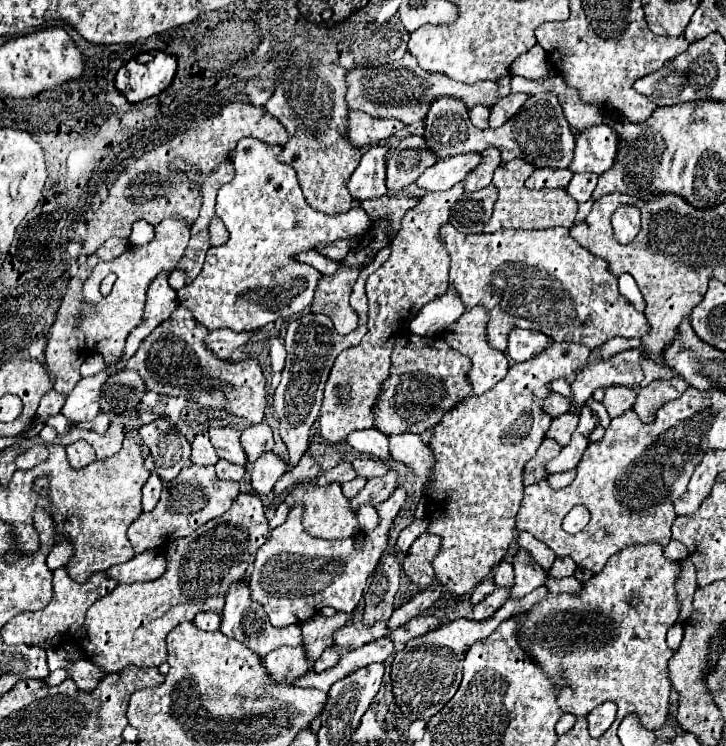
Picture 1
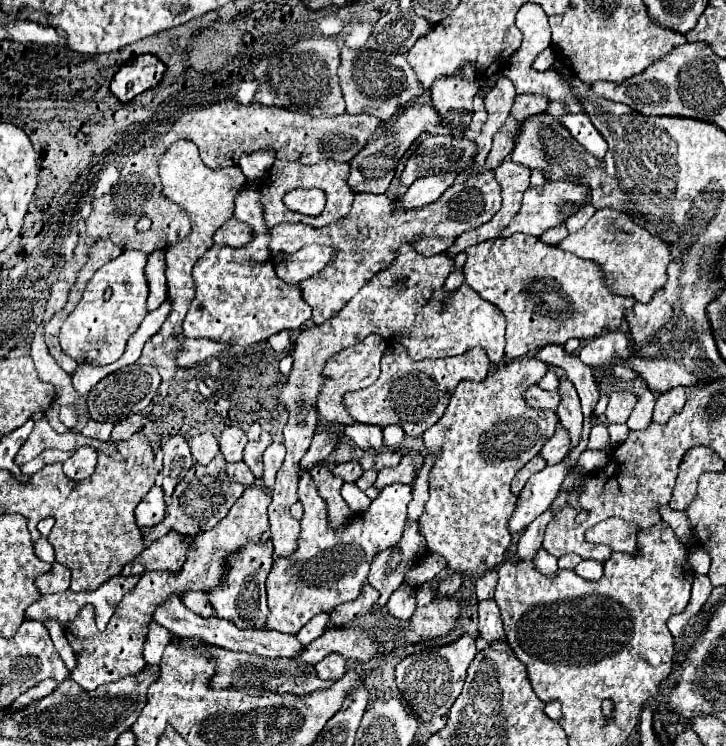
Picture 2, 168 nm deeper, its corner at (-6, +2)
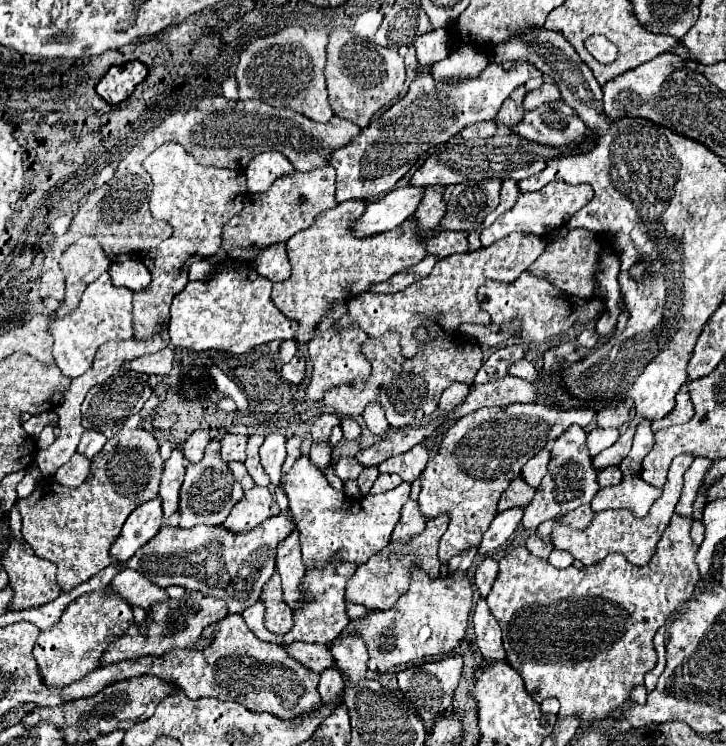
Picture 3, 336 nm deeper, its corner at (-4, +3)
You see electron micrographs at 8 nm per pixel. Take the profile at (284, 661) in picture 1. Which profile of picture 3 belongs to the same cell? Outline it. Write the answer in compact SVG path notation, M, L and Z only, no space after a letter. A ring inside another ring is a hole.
M412 569L412 583L396 605L388 611L374 611L362 621L350 621L348 627L336 637L360 635L370 653L368 669L388 671L394 665L418 661L424 655L448 653L458 645L466 633L468 613L472 609L472 587L466 573L454 573L444 579L430 579L422 569Z

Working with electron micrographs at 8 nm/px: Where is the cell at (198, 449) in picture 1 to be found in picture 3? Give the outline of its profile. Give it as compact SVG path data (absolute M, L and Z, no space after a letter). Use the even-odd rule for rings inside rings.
M194 431L188 441L184 443L182 447L182 453L184 457L190 461L190 463L198 463L202 459L202 453L206 449L206 445L210 443L210 435L206 431Z

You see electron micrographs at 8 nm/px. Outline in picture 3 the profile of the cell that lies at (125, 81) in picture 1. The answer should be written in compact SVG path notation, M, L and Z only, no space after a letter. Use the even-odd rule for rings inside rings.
M128 61L124 65L110 67L110 71L96 85L96 91L110 105L118 105L132 95L136 85L140 85L146 79L146 75L148 75L148 67L144 63Z

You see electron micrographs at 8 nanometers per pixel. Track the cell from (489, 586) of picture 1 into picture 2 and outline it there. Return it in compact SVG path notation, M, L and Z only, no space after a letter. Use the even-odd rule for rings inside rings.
M490 570L490 572L482 574L476 580L476 596L478 596L478 600L490 600L492 598L494 588L496 588L496 580L498 580L496 570Z

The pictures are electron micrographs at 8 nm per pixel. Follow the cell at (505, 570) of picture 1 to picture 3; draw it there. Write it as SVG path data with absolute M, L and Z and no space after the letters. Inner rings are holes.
M674 513L670 525L666 527L666 531L662 533L662 537L660 537L660 541L656 545L656 553L654 553L652 561L648 565L644 565L644 567L630 565L618 553L610 553L600 565L592 565L592 567L584 567L584 569L576 569L576 567L556 569L546 559L532 557L526 547L518 547L514 551L506 553L506 557L500 561L500 573L498 573L498 577L496 577L494 585L492 585L492 591L486 597L486 601L488 601L490 613L496 617L496 621L502 627L502 641L504 641L504 649L506 649L506 661L510 661L510 665L514 665L514 669L522 675L526 691L534 701L538 701L538 697L556 697L560 701L558 717L574 715L574 717L578 717L582 727L592 727L592 725L602 723L612 711L624 707L624 703L630 697L630 689L634 689L636 685L644 685L644 675L650 669L654 669L654 663L656 663L656 649L652 645L654 633L658 631L658 627L662 627L674 615L676 609L682 609L682 605L686 605L686 601L690 601L690 597L694 593L694 585L700 579L698 567L694 563L694 555L696 555L698 547L690 539L690 525L692 525L692 519L686 519L686 517L680 517L680 515Z

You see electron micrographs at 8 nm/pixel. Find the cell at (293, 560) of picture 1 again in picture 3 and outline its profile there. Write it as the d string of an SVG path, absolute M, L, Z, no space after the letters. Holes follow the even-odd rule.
M302 455L294 467L284 477L286 495L290 499L290 513L300 531L302 561L306 565L306 581L302 581L302 605L294 609L294 625L290 633L276 635L268 633L264 625L264 605L254 603L242 613L248 629L262 641L268 643L328 643L338 637L338 633L350 623L346 613L344 589L346 581L354 571L374 553L390 543L394 525L400 519L400 511L410 499L410 483L400 483L398 487L380 495L348 497L334 491L326 477L310 463L308 455Z

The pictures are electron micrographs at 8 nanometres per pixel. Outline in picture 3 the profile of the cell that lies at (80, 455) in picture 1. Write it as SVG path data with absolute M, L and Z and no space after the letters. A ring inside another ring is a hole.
M76 453L68 463L64 463L54 479L62 485L68 485L68 487L78 487L84 483L84 479L88 477L88 471L90 471L90 459L88 457L82 457L82 453Z

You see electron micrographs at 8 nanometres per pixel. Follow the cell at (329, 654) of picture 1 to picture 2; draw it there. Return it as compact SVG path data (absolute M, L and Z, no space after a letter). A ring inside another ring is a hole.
M328 654L314 668L316 668L318 678L322 678L322 680L340 680L346 670L346 660L340 658L340 654Z

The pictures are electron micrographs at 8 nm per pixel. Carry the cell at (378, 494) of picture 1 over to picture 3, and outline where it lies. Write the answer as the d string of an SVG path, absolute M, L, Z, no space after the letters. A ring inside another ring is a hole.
M414 445L410 451L390 457L384 463L380 463L380 473L396 473L402 477L402 481L412 483L422 469L426 467L428 461L428 449L424 445Z

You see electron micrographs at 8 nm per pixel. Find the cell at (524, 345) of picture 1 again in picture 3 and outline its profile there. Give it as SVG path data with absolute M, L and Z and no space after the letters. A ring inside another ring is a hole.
M522 507L522 509L508 509L506 513L498 513L498 517L492 521L490 529L484 535L478 553L486 555L486 553L494 551L496 547L500 547L514 533L514 529L518 527L518 523L522 521L524 509L526 507Z

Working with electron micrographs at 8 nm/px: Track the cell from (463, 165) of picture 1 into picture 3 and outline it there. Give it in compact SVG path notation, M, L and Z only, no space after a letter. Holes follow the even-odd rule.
M408 185L404 189L394 189L384 197L368 203L366 213L354 225L354 235L368 237L398 227L404 219L412 217L422 197L424 197L422 187Z

